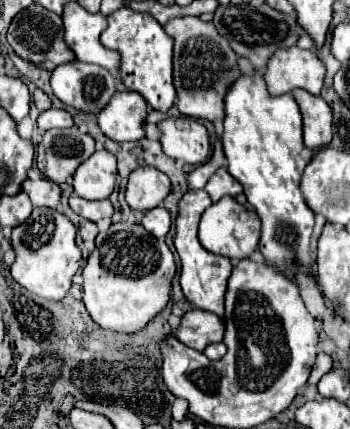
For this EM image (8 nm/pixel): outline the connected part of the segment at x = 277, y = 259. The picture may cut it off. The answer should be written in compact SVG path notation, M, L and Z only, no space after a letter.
M251 71L251 73L255 75L243 73L225 95L225 131L221 135L221 141L223 141L223 151L229 163L227 169L243 185L245 189L243 193L247 195L247 201L255 207L259 219L263 221L259 251L265 255L267 263L283 271L285 261L295 259L295 263L303 263L311 273L315 273L315 261L309 247L311 231L313 231L313 211L307 207L299 189L301 175L307 165L307 161L301 157L301 151L305 145L303 145L299 105L295 103L291 93L281 95L281 97L269 95L263 75L259 75L257 71Z

